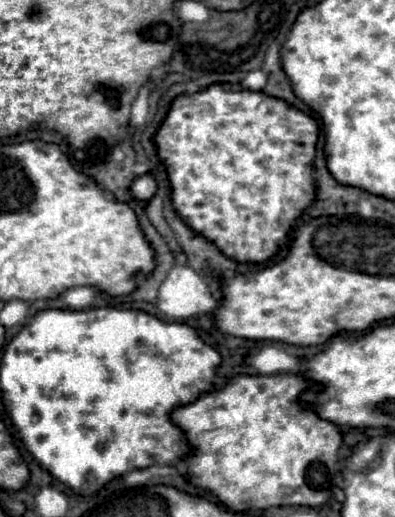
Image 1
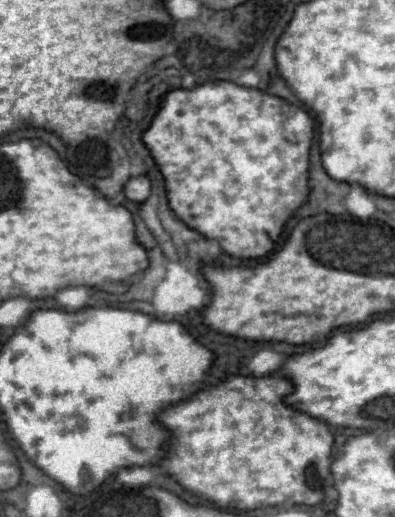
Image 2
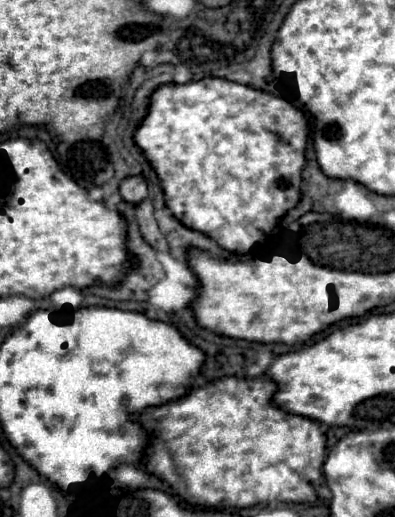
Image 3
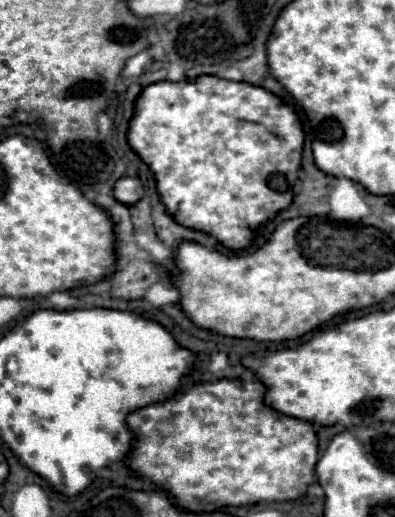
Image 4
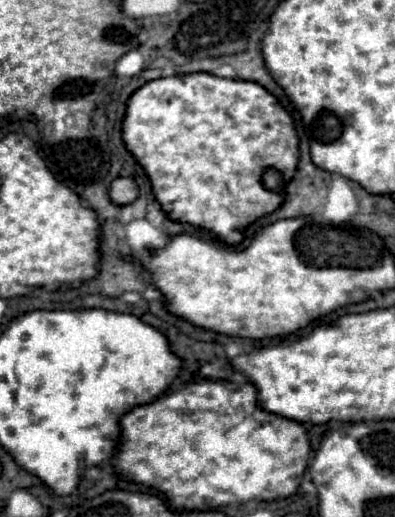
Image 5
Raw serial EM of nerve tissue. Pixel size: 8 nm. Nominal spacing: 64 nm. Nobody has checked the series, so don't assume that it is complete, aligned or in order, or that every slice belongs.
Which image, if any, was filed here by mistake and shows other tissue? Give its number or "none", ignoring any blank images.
none

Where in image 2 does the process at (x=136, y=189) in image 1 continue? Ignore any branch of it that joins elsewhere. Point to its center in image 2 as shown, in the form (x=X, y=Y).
(x=138, y=189)

